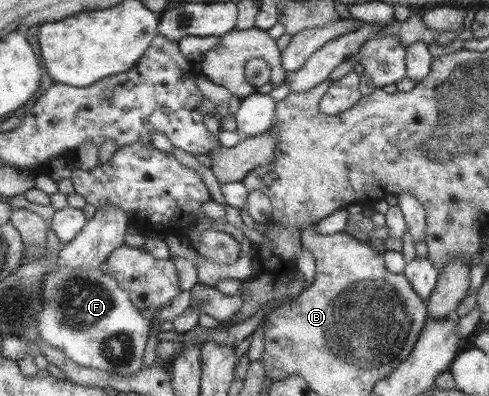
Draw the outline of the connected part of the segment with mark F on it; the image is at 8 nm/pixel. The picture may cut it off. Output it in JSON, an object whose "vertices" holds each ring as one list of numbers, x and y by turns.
{"vertices":[[55,267,43,278,42,304,43,311,38,315,39,335,49,345,54,345,65,352,68,359,86,368,102,369,124,376,133,376,143,369,145,349,155,324,147,317,143,317,130,293,102,268]]}

